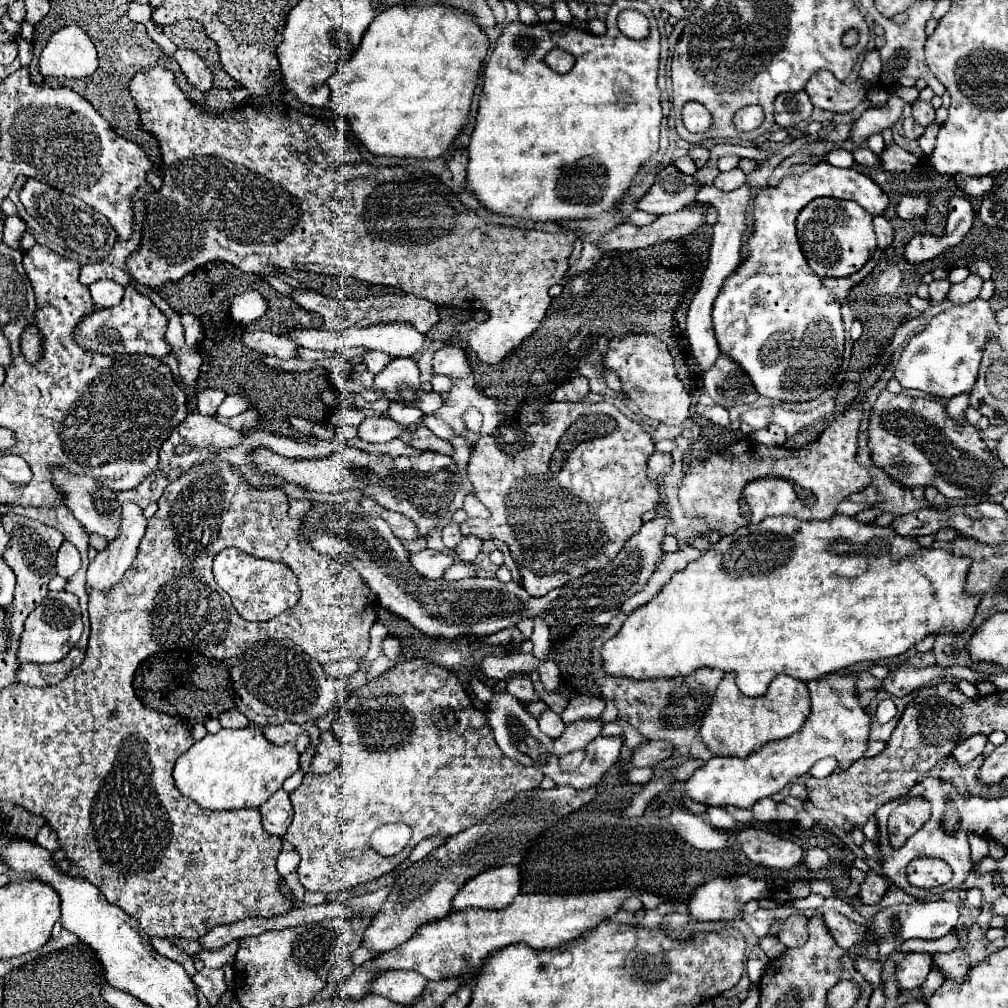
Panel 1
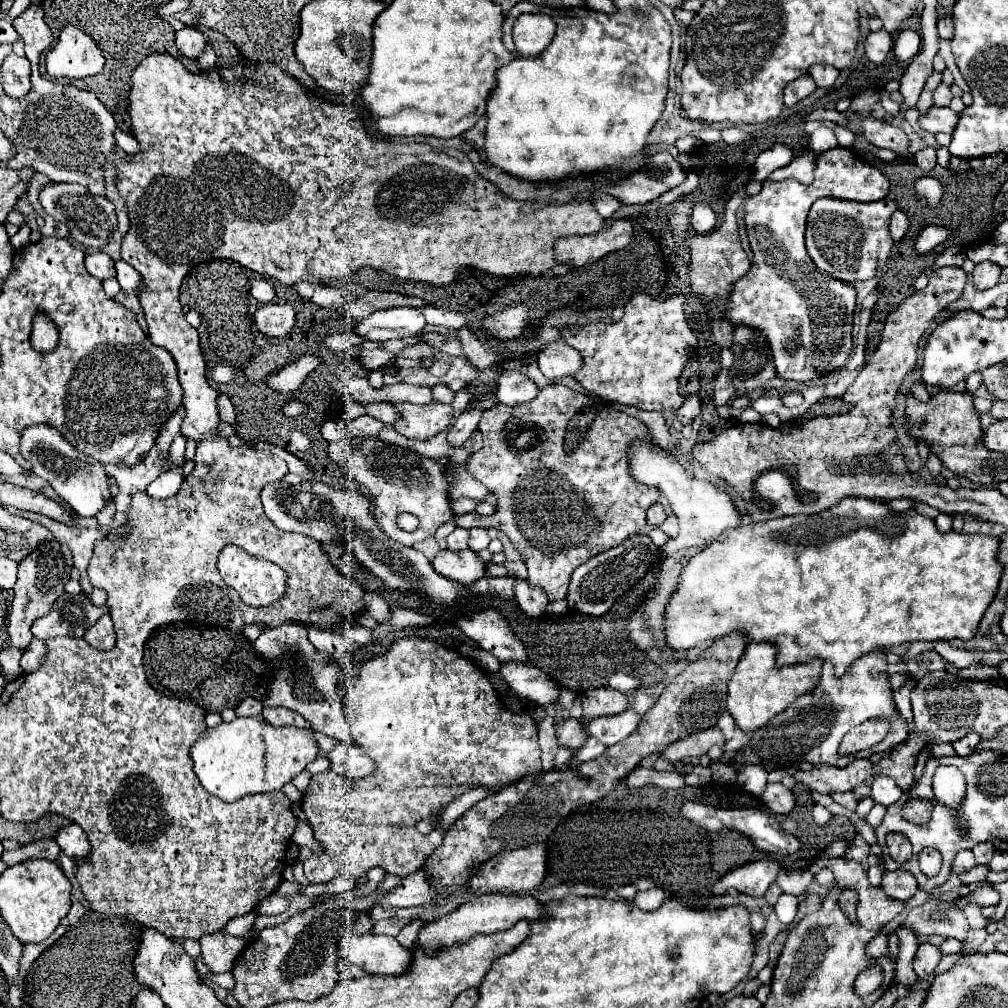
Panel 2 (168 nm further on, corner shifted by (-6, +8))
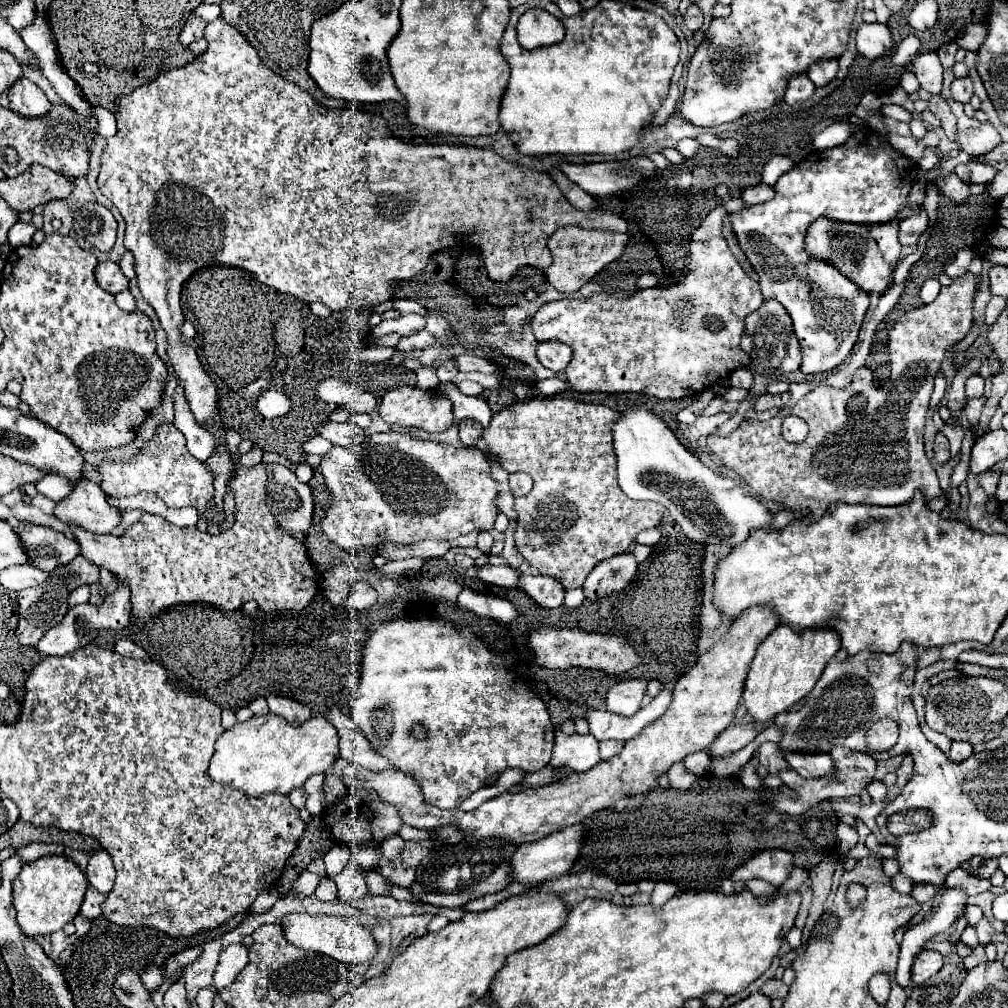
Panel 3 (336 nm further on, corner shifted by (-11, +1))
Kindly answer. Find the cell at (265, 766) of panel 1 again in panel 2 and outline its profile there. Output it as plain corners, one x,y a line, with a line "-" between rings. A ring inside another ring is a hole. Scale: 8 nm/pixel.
238,716
232,722
222,722
214,728
208,728
192,746
190,756
194,760
194,772
202,786
224,802
234,802
246,794
282,790
284,784
288,784
298,772
316,760
318,742
310,728
276,728
262,716

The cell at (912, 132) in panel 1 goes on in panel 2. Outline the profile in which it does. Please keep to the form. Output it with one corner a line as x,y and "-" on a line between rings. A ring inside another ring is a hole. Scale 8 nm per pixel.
932,107
926,115
920,115
919,123
922,124
924,130
938,134
938,132
946,132
952,134
956,128
956,118
960,118
958,112
950,110
950,107

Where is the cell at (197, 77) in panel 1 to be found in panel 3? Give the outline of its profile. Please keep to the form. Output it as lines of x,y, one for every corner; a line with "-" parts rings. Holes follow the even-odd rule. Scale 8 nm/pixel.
191,15
191,17
187,19
187,23
185,23
181,35
179,35
181,45
183,45
183,47
189,47
191,43
199,41
199,39
203,37
203,29
205,29
205,23
203,23
201,19
197,19
197,17

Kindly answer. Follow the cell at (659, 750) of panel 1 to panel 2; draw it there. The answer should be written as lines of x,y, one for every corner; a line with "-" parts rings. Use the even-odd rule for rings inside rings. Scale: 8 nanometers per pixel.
718,726
696,732
692,736
686,736
682,740
674,742
672,746
668,746
662,752
662,756
666,756
672,764
676,764
676,760
688,762
692,758
700,758
702,754
706,754
708,748
714,746
714,744
724,744
724,734
722,734
722,730

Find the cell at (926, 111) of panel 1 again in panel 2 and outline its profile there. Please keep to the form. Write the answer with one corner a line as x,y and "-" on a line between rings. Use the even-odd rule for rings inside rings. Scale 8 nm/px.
940,84
936,90
934,90
934,102
936,106
948,106
952,100
952,92
950,92
950,84

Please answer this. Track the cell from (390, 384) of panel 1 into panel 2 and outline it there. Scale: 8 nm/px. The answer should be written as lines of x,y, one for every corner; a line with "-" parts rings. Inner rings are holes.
436,384
432,388
432,396
436,402
442,402
442,404
450,404
454,400
454,392
448,388
448,384

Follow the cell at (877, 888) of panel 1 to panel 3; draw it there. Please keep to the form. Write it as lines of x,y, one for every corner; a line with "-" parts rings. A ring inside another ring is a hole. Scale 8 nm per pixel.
917,883
917,885
913,885
913,891
911,891
911,897
913,897
917,903
927,903
927,901
931,901
935,895
937,895
937,887
933,887
933,885
929,885
929,883

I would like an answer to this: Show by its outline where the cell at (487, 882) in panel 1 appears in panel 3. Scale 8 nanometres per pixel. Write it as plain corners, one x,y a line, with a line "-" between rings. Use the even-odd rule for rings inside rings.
571,825
571,827
565,827
565,829
561,829
549,837
539,839
537,843
521,845
515,851
515,855
511,857
509,877
521,885
535,885
535,883
545,883
545,881
551,881
551,879
565,875
571,869
575,857
579,855
581,831
585,831
583,825

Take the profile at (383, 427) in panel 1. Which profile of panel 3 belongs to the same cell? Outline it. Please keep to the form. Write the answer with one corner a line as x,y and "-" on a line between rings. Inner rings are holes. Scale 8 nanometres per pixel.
331,421
319,427
319,435
331,441
333,445
341,445
341,447
351,447
365,439
365,433
361,427
351,423
331,423

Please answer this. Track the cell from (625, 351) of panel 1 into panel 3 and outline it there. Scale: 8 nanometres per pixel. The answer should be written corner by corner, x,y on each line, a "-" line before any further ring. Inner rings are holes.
717,205
703,219
701,227
691,233
689,275
681,283
671,287
657,285
653,289
637,291
631,297
593,295
589,299
551,301
535,313
531,327
537,339
557,339
573,349
571,365
565,369
571,389
641,393
657,399
677,400
711,387
717,377
723,377
749,363
749,357
739,347
739,339
743,335
745,317
763,305
763,297
759,283
743,271
721,233
721,225
727,215
729,213
725,207

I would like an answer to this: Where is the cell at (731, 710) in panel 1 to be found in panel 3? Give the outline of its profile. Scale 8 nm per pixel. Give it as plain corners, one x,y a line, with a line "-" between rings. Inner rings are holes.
775,627
773,633
757,647
743,687
743,701
753,721
769,723
775,715
799,703
815,687
825,665
839,649
841,641
833,631
805,631
805,635
793,635
789,627

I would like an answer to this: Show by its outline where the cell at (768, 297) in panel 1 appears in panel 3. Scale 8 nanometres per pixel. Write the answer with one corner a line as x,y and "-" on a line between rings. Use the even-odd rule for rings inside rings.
861,129
845,145
815,151
811,159
797,163
775,183
775,197
771,201
731,215
741,249
755,271
761,273
759,285
763,299
777,299
793,319
803,355
799,369
803,375
833,371
847,359
869,307
865,291
857,289
835,267
811,259
805,253
803,239
809,225
819,215
849,223
883,223
915,215
917,209
905,205
905,197
915,179
915,163
897,153
877,131

